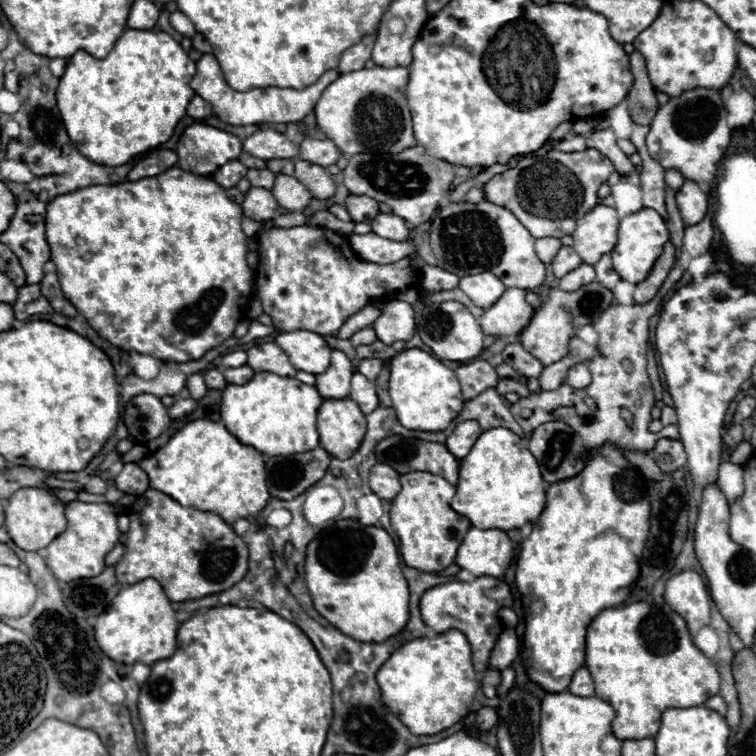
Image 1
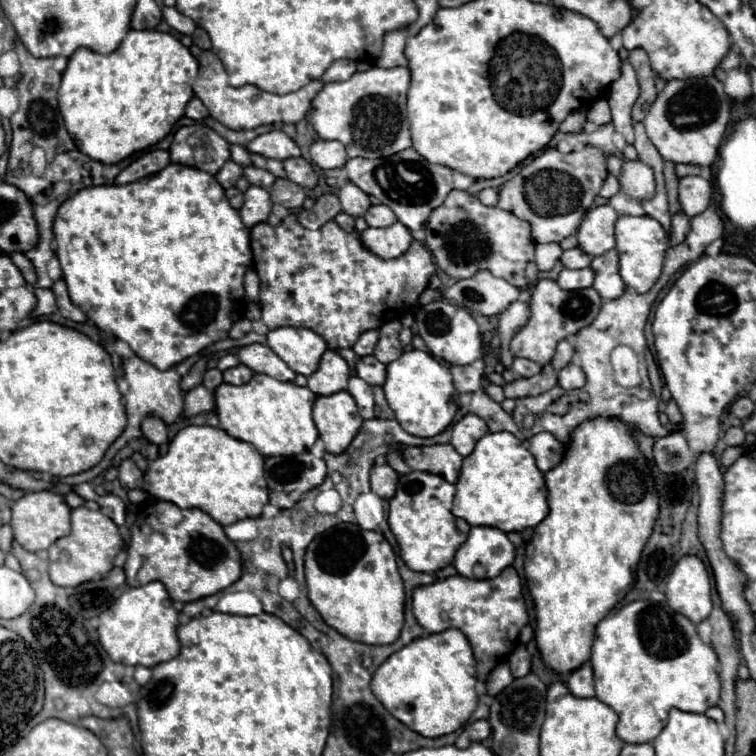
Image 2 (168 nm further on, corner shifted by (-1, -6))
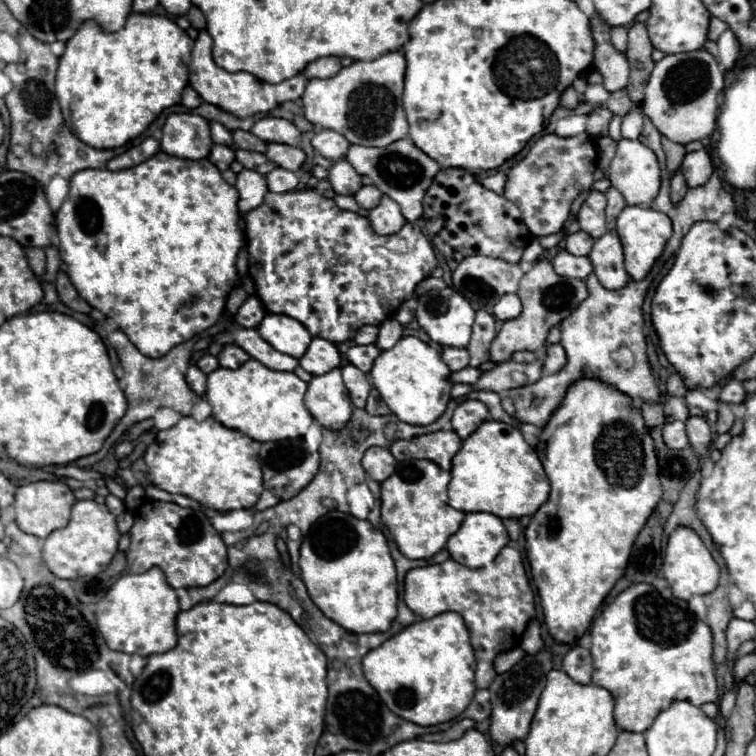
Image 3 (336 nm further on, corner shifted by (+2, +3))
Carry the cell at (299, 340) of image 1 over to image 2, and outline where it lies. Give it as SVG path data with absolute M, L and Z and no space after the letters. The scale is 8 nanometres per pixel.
M275 328L267 332L267 344L297 374L311 376L317 370L327 344L309 328Z

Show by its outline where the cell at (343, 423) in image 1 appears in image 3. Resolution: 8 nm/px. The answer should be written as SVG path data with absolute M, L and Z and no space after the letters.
M332 369L320 377L312 377L304 403L312 417L330 431L340 431L354 411L340 369Z

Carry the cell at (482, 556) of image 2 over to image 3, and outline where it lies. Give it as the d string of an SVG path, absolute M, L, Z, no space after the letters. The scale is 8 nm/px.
M466 513L460 529L448 539L450 557L470 569L488 567L508 545L508 531L490 513Z

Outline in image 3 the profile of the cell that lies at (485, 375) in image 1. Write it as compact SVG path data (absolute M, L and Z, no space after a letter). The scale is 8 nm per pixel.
M446 347L442 351L444 363L450 367L450 371L460 371L466 369L470 363L470 355L466 349L456 349L456 347Z

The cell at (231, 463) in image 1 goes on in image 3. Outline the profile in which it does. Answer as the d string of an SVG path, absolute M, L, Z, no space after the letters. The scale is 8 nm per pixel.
M182 417L174 427L158 431L156 441L144 453L144 461L152 483L168 493L186 495L216 511L252 509L264 491L260 446L258 441L224 427L214 417L204 421Z

